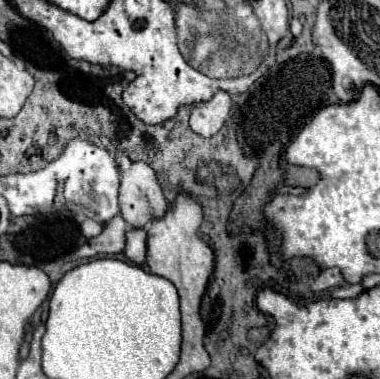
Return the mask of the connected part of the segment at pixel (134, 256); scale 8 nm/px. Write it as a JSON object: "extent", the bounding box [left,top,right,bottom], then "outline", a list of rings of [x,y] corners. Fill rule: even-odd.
{"extent":[125,229,147,263],"outline":[[[129,229],[125,233],[127,245],[125,245],[125,255],[133,263],[143,263],[147,255],[147,233],[145,229]]]}

